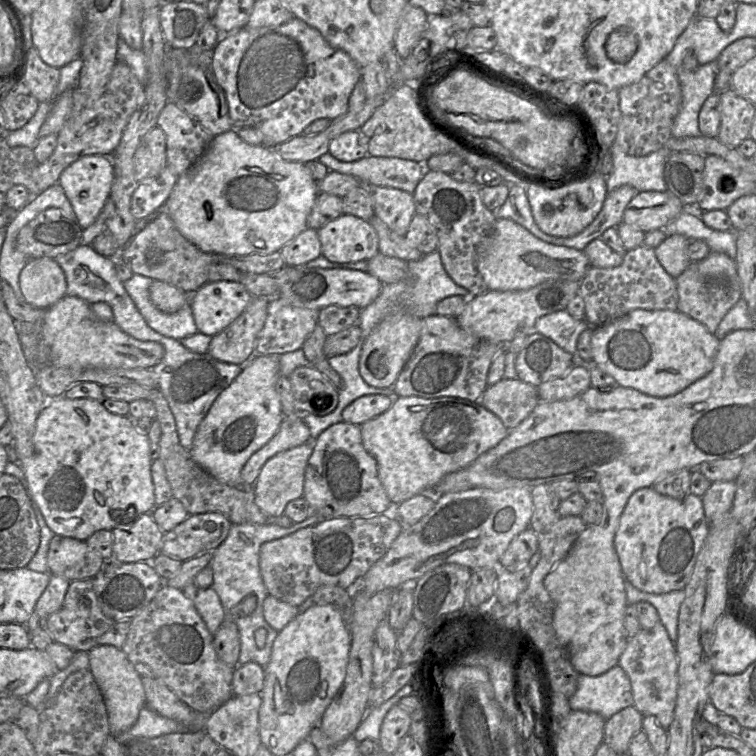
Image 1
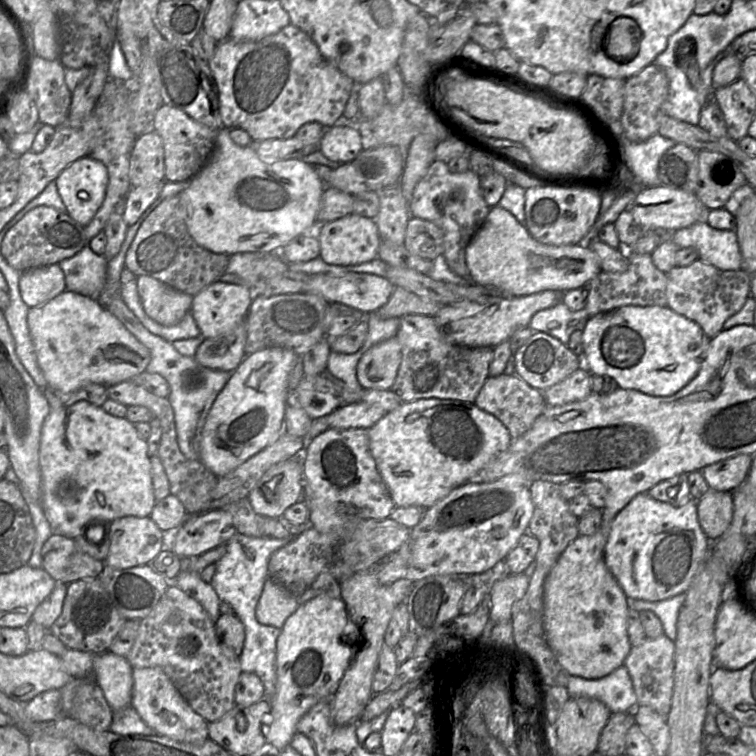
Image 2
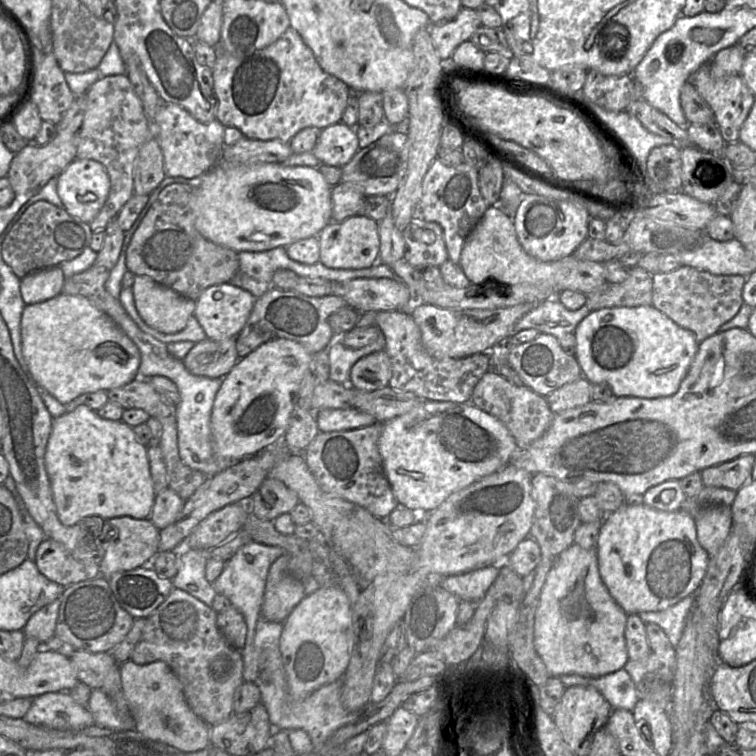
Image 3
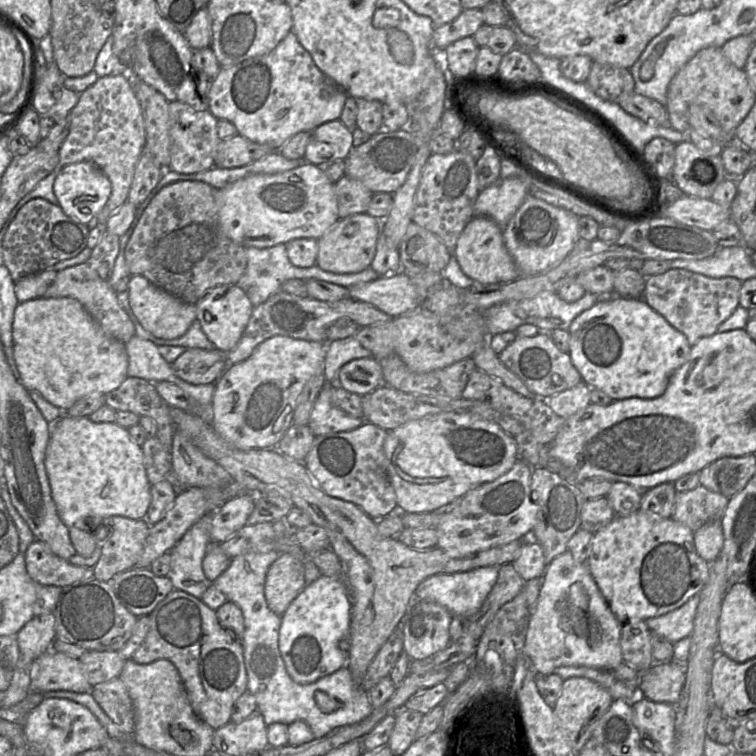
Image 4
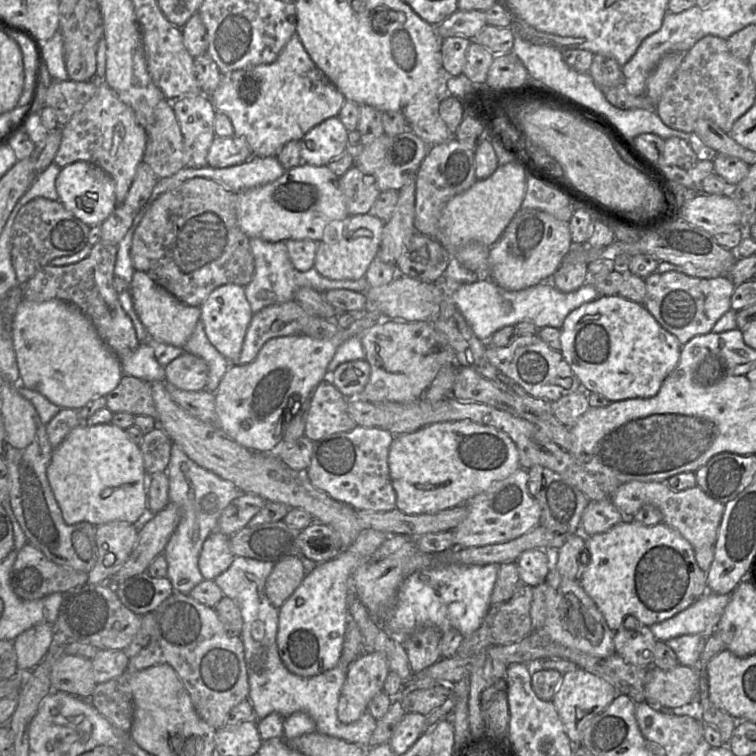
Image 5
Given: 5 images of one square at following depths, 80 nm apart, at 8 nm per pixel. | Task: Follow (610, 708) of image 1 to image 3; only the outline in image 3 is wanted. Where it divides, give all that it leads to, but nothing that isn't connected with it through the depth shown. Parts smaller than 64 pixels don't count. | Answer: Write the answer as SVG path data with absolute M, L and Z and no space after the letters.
M624 668L599 677L564 674L559 678L565 688L571 686L592 686L596 688L613 709L632 711L641 697L631 676Z

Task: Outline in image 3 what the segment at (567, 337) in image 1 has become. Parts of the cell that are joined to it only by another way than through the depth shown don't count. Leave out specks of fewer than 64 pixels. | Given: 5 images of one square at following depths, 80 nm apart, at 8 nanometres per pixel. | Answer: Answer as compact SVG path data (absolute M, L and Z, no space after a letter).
M554 296L536 304L515 324L512 332L535 329L553 335L559 341L565 334L574 332L589 313L586 305L574 311L569 310Z

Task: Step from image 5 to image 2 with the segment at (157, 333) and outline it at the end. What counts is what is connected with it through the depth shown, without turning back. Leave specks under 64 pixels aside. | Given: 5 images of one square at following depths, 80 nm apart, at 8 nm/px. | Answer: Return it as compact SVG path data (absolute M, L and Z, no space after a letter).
M137 276L136 281L142 307L155 322L166 327L174 326L190 311L193 296L151 276Z

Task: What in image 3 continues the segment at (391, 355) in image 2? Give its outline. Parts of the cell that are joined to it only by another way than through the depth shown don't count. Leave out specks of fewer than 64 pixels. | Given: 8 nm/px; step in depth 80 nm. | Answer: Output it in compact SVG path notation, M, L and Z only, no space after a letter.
M384 350L360 358L350 370L349 385L357 390L375 391L388 386L391 361Z

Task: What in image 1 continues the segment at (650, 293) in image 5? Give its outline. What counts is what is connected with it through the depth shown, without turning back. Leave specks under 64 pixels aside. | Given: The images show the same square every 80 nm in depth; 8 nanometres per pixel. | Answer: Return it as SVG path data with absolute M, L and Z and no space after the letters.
M691 262L683 273L675 278L675 281L678 292L677 311L700 322L710 333L715 333L723 317L742 298L737 281L706 278L698 271L697 262Z

